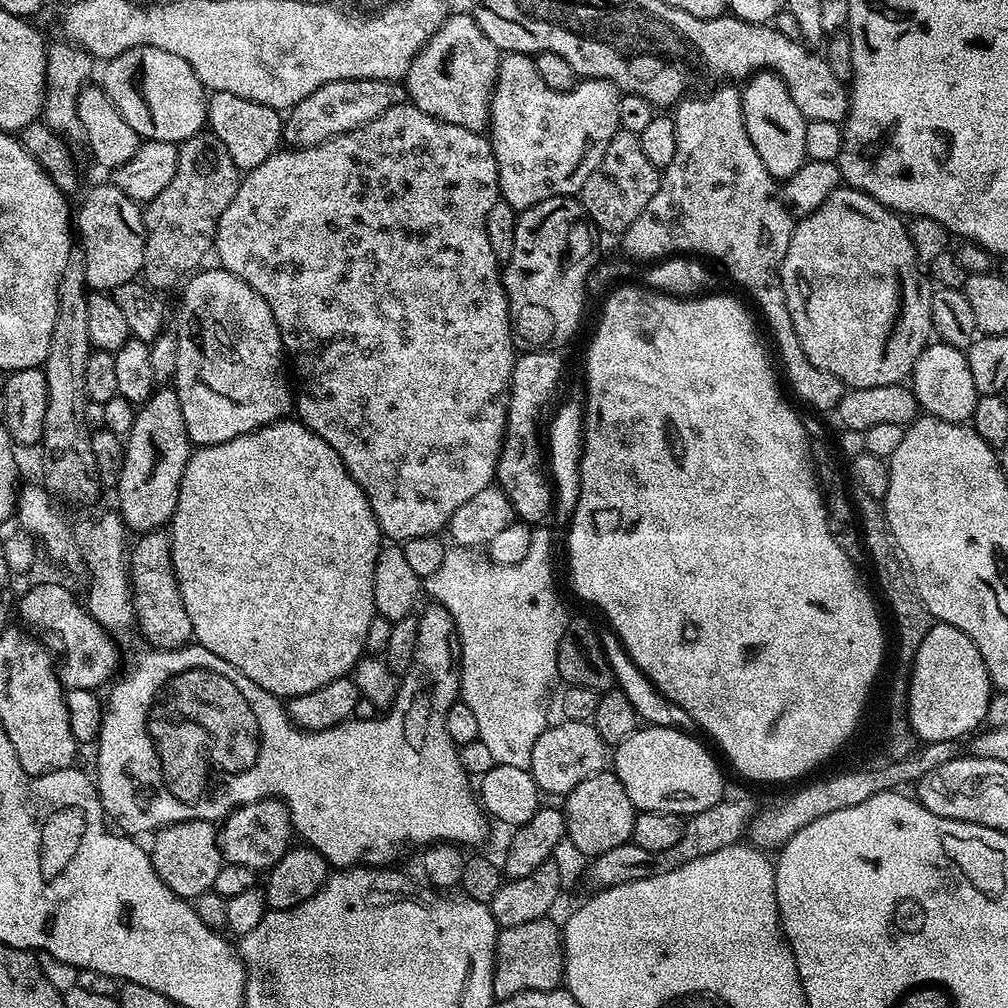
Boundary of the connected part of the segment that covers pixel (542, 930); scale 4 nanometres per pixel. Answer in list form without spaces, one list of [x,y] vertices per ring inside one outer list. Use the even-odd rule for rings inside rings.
[[[552,918],[522,922],[522,926],[500,928],[496,936],[496,961],[492,964],[492,984],[496,987],[496,1000],[504,1000],[518,992],[546,992],[561,987],[564,978],[564,941],[562,928]]]

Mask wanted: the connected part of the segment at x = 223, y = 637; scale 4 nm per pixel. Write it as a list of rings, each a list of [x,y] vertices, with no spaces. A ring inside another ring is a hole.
[[[299,419],[276,420],[230,442],[197,447],[189,455],[188,465],[184,467],[178,506],[170,521],[170,539],[176,585],[180,587],[186,614],[190,614],[195,643],[210,650],[210,654],[218,654],[218,658],[230,662],[230,666],[246,674],[246,678],[250,678],[272,695],[291,698],[310,694],[310,690],[318,690],[318,686],[326,686],[326,682],[348,676],[365,655],[366,630],[370,630],[370,622],[376,612],[374,570],[376,557],[380,554],[382,533],[376,522],[376,515],[368,505],[368,497],[340,461],[340,455],[321,436],[300,423]]]

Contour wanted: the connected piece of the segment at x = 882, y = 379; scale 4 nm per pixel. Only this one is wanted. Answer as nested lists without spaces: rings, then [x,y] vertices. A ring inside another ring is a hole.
[[[851,186],[836,188],[834,194],[830,194],[830,198],[826,198],[823,206],[814,210],[814,214],[803,217],[793,227],[790,246],[786,250],[783,263],[780,264],[780,281],[784,287],[790,318],[794,322],[794,330],[800,328],[800,319],[804,319],[804,332],[799,332],[798,338],[806,358],[810,358],[810,362],[821,368],[823,372],[837,376],[849,389],[890,386],[907,381],[913,366],[916,365],[917,358],[920,356],[920,351],[928,347],[930,337],[933,335],[932,311],[930,310],[933,289],[928,288],[929,281],[926,276],[926,281],[924,281],[920,268],[922,268],[922,264],[921,261],[917,260],[916,251],[910,242],[907,223],[897,213],[893,212],[891,208],[887,208],[882,202],[878,202],[868,192],[862,192]]]

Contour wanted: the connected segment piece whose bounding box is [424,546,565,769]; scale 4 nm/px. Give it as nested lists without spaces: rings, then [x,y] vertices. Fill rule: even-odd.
[[[466,546],[449,547],[441,565],[425,577],[424,592],[452,616],[458,644],[462,646],[460,698],[474,712],[480,740],[486,742],[496,764],[529,769],[534,742],[549,723],[546,700],[554,680],[559,677],[559,652],[565,636],[544,632],[544,612],[540,612],[534,620],[532,616],[524,620],[524,612],[516,608],[516,600],[520,600],[520,596],[516,596],[516,584],[512,584],[512,564],[493,564],[487,559],[476,562],[473,552]]]

